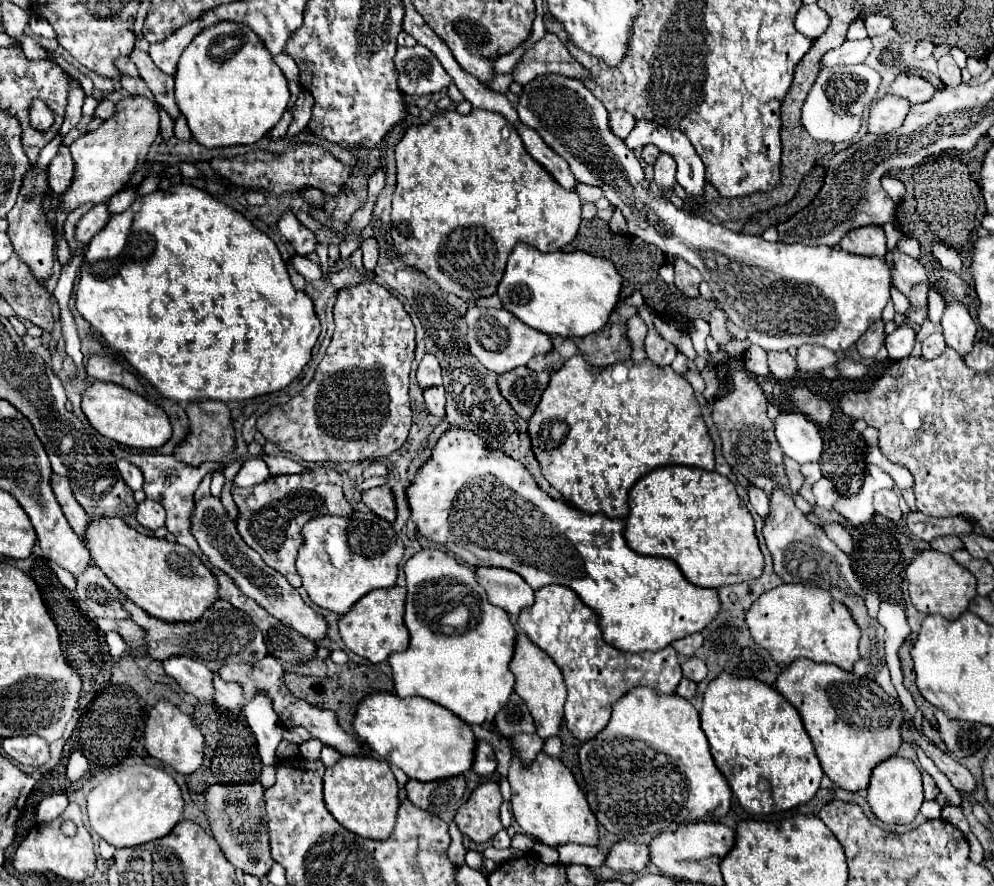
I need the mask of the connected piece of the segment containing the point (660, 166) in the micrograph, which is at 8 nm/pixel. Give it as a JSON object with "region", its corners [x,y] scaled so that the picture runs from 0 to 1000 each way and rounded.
{"region":[[[663,174],[657,190],[659,190],[659,205],[663,210],[666,222],[671,225],[669,214],[677,216],[677,210],[681,208],[679,203],[680,183],[677,181],[677,176],[673,176],[673,174]]]}

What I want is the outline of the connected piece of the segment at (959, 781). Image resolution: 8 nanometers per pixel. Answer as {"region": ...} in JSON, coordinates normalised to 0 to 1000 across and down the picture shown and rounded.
{"region":[[[908,813],[908,833],[910,833],[910,837],[925,835],[925,837],[927,837],[927,844],[931,847],[931,851],[941,860],[941,865],[957,880],[957,885],[959,885],[963,892],[967,892],[967,894],[979,894],[979,892],[983,889],[983,883],[981,883],[979,874],[977,874],[971,865],[967,865],[965,860],[961,860],[955,851],[947,849],[941,840],[935,840],[935,835],[933,835],[929,828],[925,828],[925,826],[919,828],[919,826],[912,822],[912,813]]]}

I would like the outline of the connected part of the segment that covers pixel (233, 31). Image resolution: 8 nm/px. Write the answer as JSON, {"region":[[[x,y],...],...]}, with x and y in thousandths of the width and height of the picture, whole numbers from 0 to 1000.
{"region":[[[220,25],[200,36],[180,65],[176,81],[176,113],[186,131],[194,158],[206,167],[224,167],[240,163],[257,163],[263,158],[285,131],[291,115],[289,88],[273,68],[273,61],[255,36],[242,27]]]}

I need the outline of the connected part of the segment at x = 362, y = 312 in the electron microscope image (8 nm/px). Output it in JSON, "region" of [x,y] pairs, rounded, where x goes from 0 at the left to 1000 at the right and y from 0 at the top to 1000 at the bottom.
{"region":[[[365,318],[339,330],[337,339],[337,375],[317,427],[297,449],[285,458],[275,458],[259,476],[261,488],[279,501],[285,510],[293,510],[307,521],[365,521],[385,517],[401,508],[413,483],[411,460],[411,415],[418,397],[418,370],[405,343],[385,323]]]}

